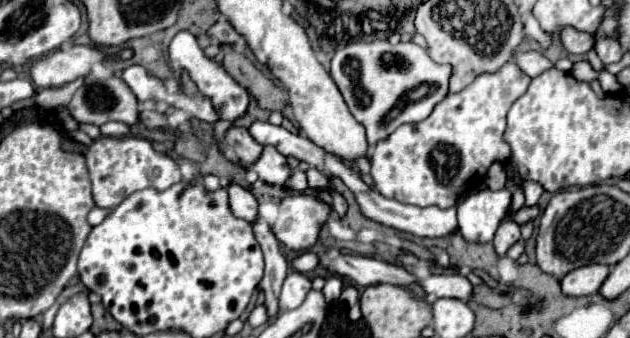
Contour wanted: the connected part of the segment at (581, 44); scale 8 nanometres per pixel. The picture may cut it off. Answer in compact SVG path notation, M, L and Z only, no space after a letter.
M566 26L560 32L560 44L570 54L586 54L594 46L594 36L588 34L588 32L580 32L576 28Z

